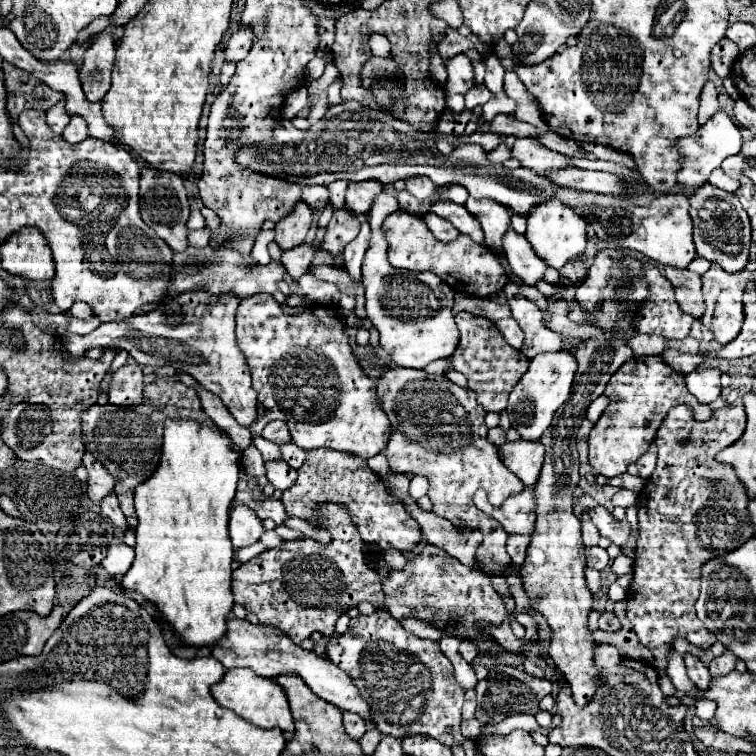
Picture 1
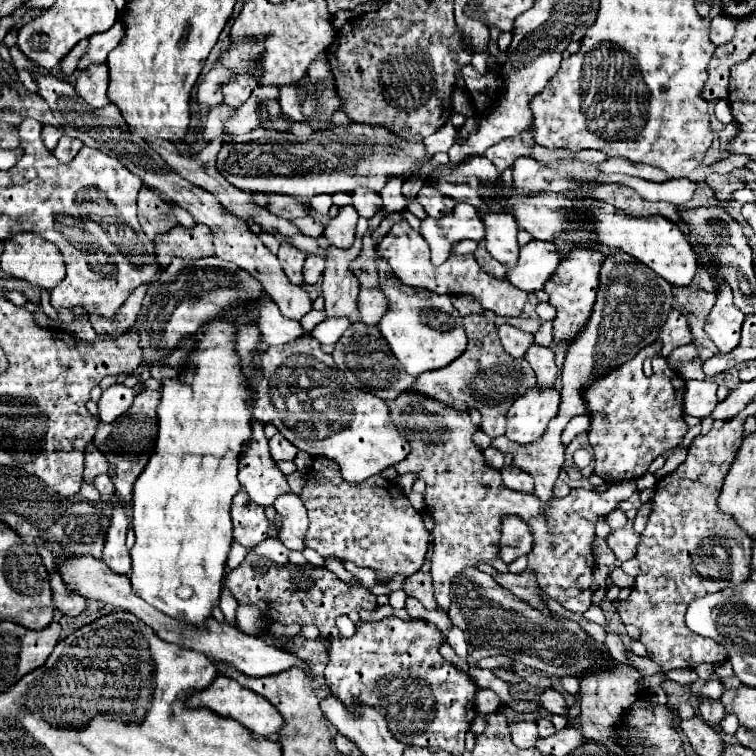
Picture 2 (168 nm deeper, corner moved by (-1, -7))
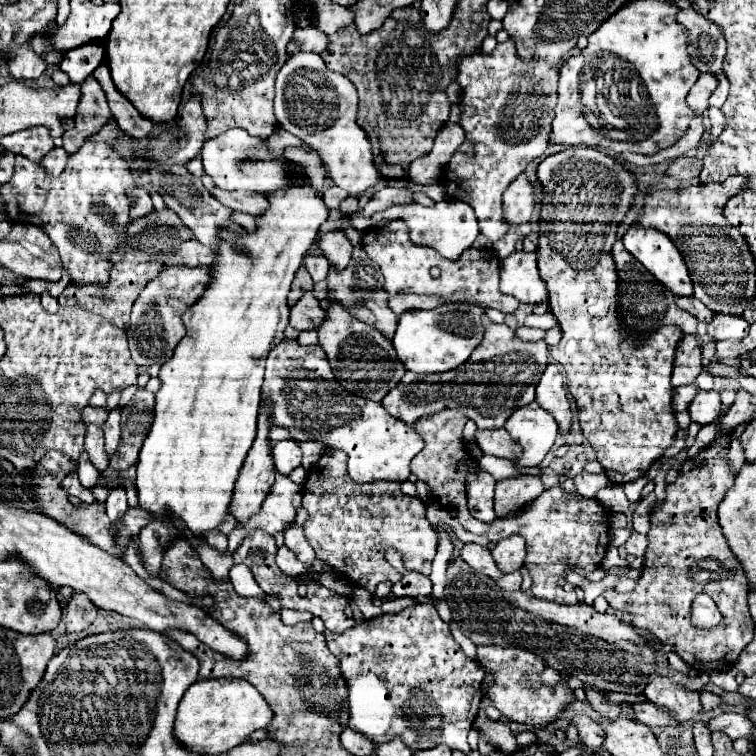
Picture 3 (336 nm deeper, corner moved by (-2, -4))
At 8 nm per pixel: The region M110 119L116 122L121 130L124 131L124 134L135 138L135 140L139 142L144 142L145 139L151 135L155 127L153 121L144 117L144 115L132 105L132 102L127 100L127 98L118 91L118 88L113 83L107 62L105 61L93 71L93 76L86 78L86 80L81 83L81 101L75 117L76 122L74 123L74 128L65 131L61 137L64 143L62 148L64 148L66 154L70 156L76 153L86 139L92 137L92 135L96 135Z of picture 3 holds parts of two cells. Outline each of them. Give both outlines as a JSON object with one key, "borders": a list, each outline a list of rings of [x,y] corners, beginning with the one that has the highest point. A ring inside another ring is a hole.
{"borders":[[[[106,61],[93,71],[93,77],[101,84],[104,94],[106,94],[108,105],[112,112],[113,122],[116,122],[121,130],[124,131],[124,134],[135,138],[135,140],[139,142],[144,142],[145,139],[151,135],[155,127],[154,122],[144,117],[144,115],[132,105],[132,102],[127,100],[127,98],[118,91],[118,88],[113,83]]],[[[90,76],[81,83],[81,101],[75,117],[74,128],[62,135],[64,151],[73,155],[86,139],[96,135],[112,118],[106,94],[96,78]]]]}

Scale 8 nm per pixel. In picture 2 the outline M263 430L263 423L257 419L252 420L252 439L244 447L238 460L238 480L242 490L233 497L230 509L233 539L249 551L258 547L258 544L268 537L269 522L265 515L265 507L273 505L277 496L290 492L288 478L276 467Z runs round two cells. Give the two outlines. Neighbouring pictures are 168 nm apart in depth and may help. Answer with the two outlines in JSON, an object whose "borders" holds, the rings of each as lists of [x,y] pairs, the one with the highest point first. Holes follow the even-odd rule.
{"borders":[[[[252,420],[252,439],[238,460],[238,480],[250,500],[268,507],[282,493],[290,492],[288,478],[278,469],[271,456],[263,423]]],[[[244,489],[239,490],[233,497],[230,515],[233,539],[241,546],[252,551],[267,539],[269,522],[265,515],[265,507],[250,500]]]]}

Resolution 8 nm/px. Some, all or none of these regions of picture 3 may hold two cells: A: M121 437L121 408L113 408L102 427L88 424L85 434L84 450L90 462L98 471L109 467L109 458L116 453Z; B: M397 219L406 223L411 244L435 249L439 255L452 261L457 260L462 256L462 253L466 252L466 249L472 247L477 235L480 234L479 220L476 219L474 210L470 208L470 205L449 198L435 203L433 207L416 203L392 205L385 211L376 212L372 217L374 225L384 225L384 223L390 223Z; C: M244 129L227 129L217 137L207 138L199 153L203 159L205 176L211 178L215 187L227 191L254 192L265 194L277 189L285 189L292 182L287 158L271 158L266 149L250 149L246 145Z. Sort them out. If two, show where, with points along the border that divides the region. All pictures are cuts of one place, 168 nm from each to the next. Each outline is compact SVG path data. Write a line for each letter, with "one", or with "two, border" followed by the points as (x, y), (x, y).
A: two, border (101, 427), (104, 440), (103, 450), (108, 458)
B: one
C: one

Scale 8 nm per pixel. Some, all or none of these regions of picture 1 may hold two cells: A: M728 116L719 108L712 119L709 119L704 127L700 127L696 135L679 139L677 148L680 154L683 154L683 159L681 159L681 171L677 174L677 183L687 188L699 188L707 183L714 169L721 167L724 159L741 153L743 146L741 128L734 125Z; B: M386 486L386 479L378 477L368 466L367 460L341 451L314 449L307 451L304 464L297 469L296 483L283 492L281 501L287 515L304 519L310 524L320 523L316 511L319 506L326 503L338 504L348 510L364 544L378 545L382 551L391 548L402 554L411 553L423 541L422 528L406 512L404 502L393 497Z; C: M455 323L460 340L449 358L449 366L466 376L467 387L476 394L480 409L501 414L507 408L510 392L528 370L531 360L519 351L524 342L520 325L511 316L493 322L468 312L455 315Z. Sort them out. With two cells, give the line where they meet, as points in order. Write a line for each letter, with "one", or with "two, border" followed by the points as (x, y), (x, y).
A: one
B: one
C: two, border (495, 322), (495, 327), (504, 340), (518, 350)

